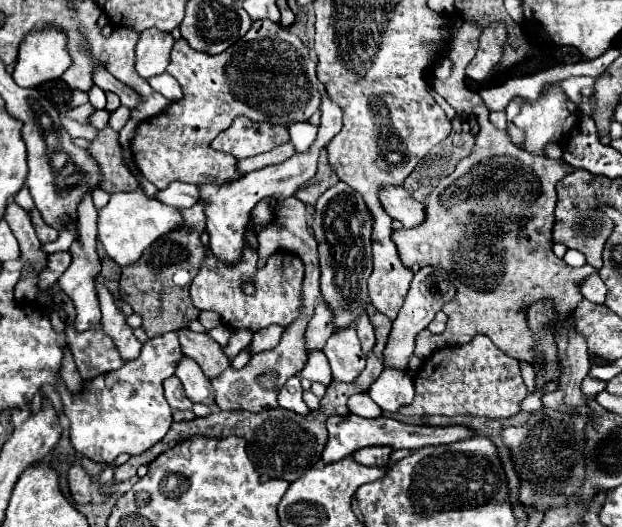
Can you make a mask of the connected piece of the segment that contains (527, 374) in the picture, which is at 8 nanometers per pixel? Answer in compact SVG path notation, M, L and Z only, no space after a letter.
M519 362L523 381L527 387L528 394L535 391L535 369L526 362Z

